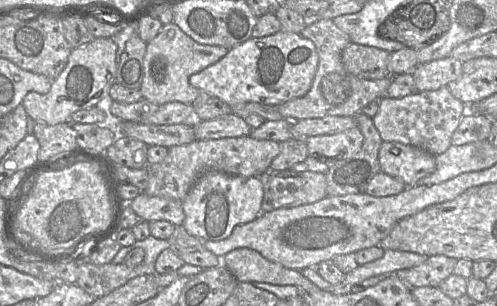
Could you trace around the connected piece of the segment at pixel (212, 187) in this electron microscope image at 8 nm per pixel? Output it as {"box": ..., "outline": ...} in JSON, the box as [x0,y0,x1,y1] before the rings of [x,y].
{"box":[183,171,263,241],"outline":[[[218,171],[204,173],[183,200],[184,229],[201,241],[220,241],[233,230],[256,219],[261,213],[263,185],[259,177],[228,175]]]}

